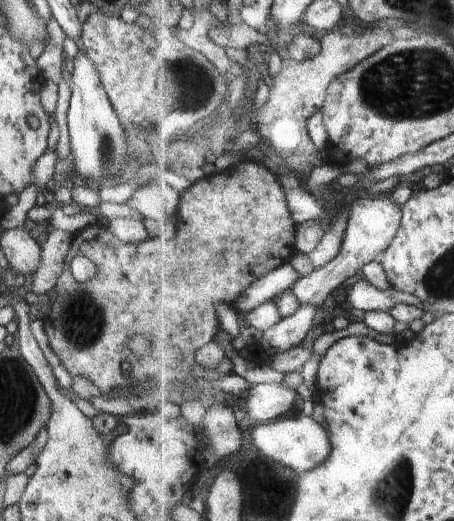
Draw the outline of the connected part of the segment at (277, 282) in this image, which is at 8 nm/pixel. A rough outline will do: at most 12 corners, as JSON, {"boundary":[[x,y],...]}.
{"boundary":[[289,264],[264,275],[235,306],[243,317],[303,276]]}

